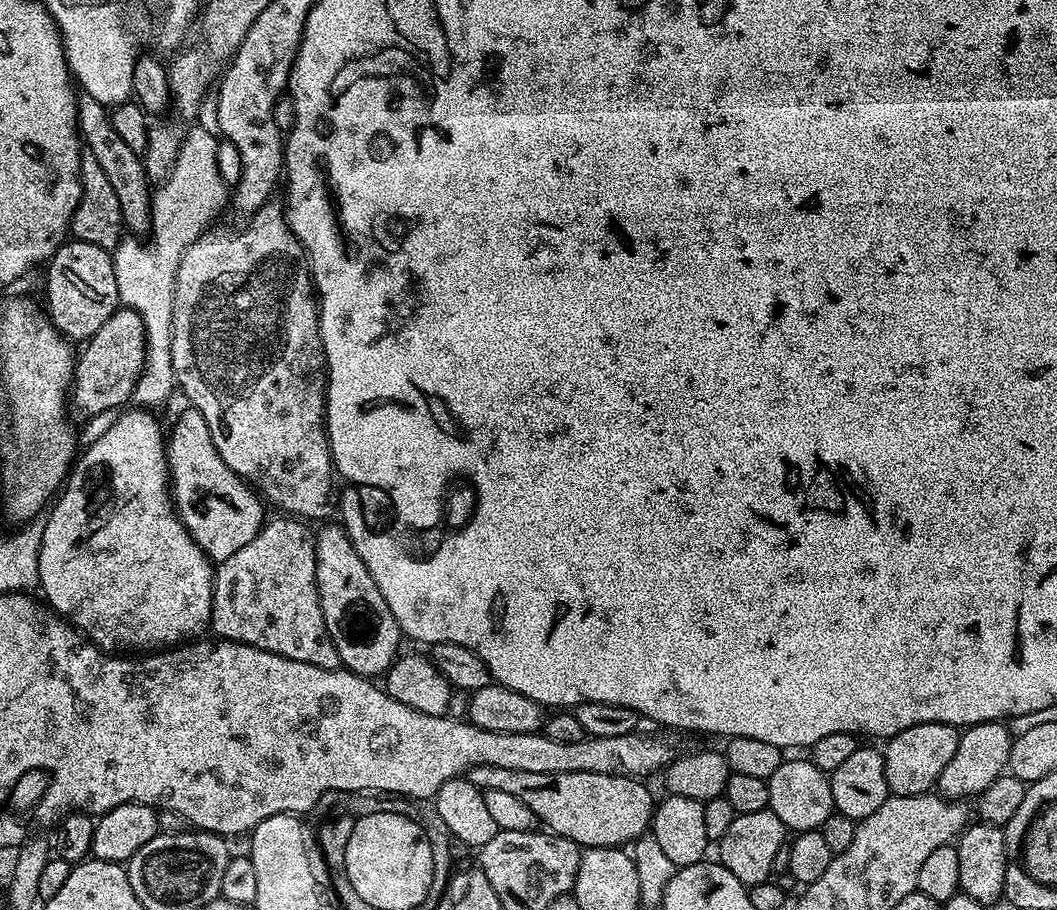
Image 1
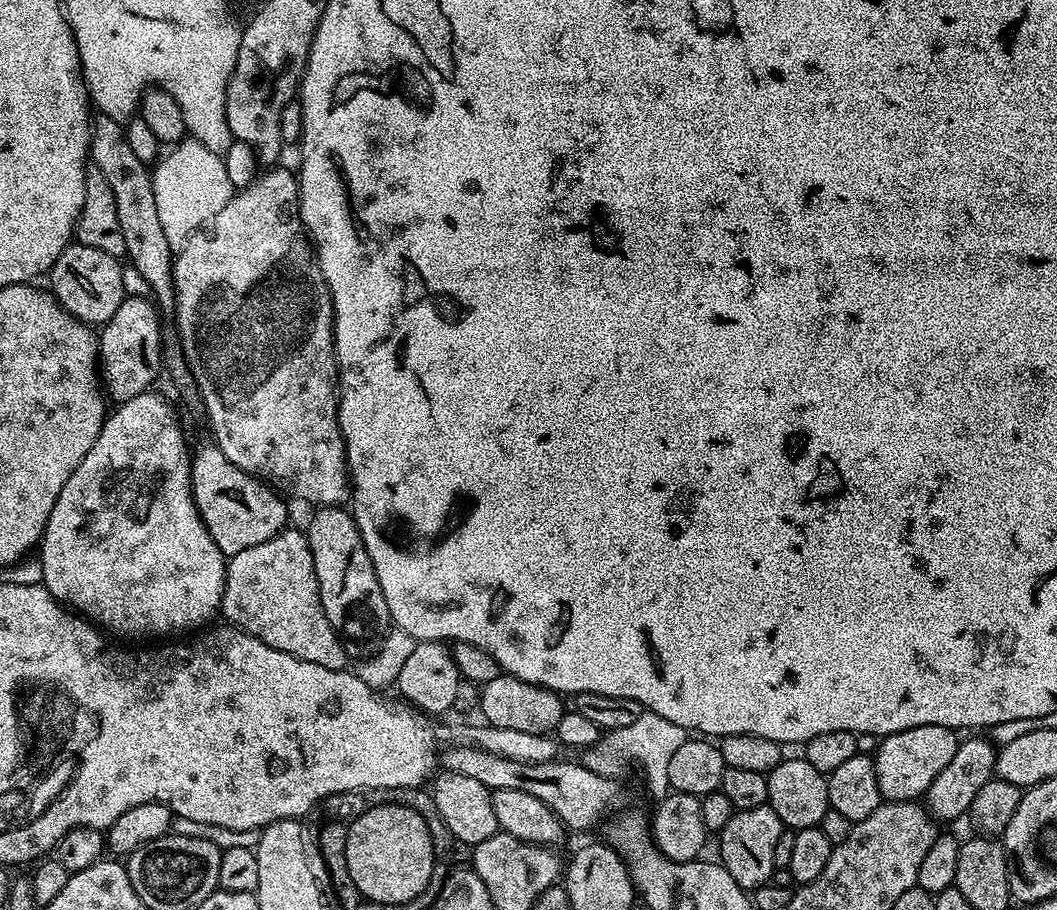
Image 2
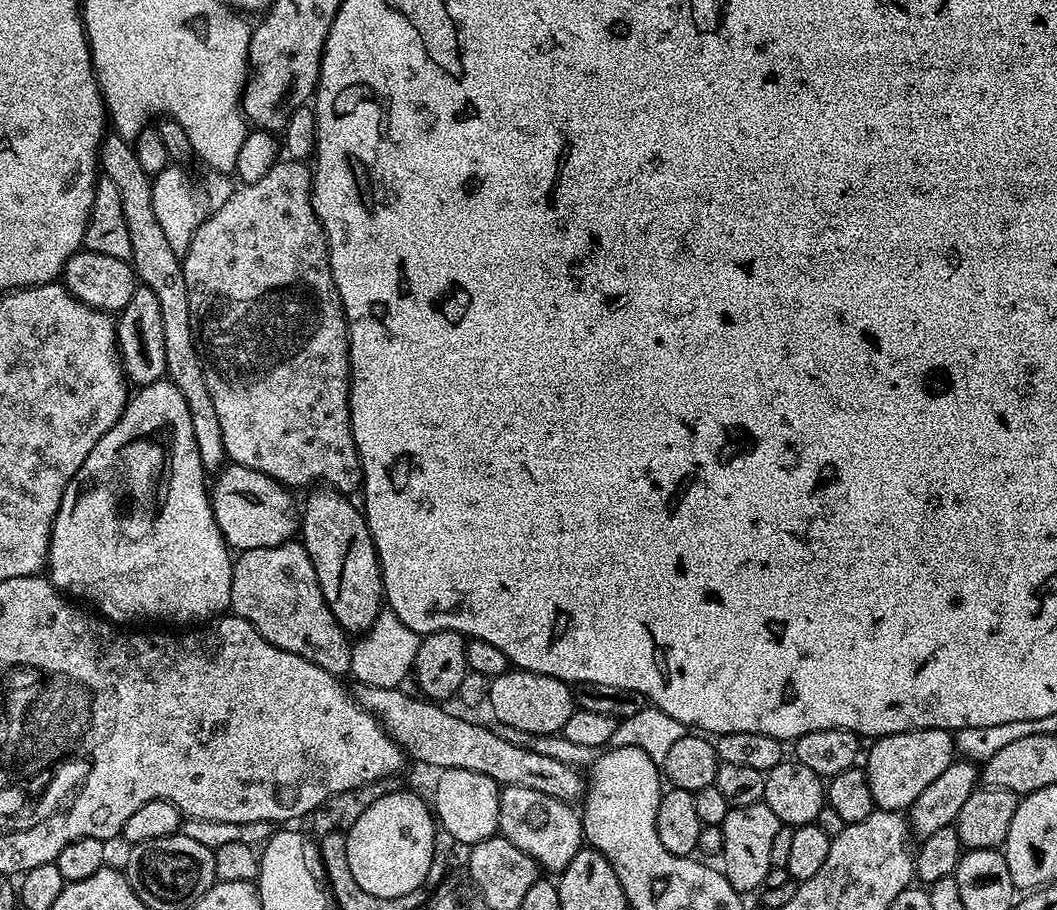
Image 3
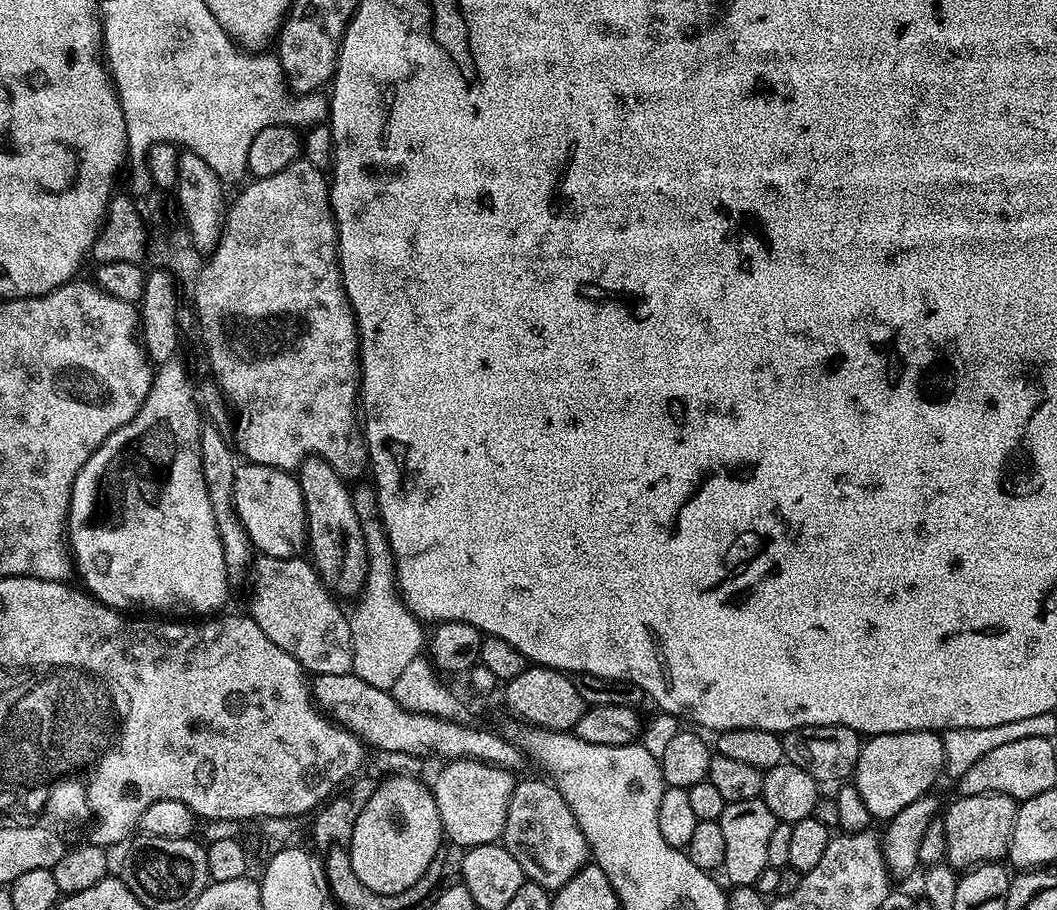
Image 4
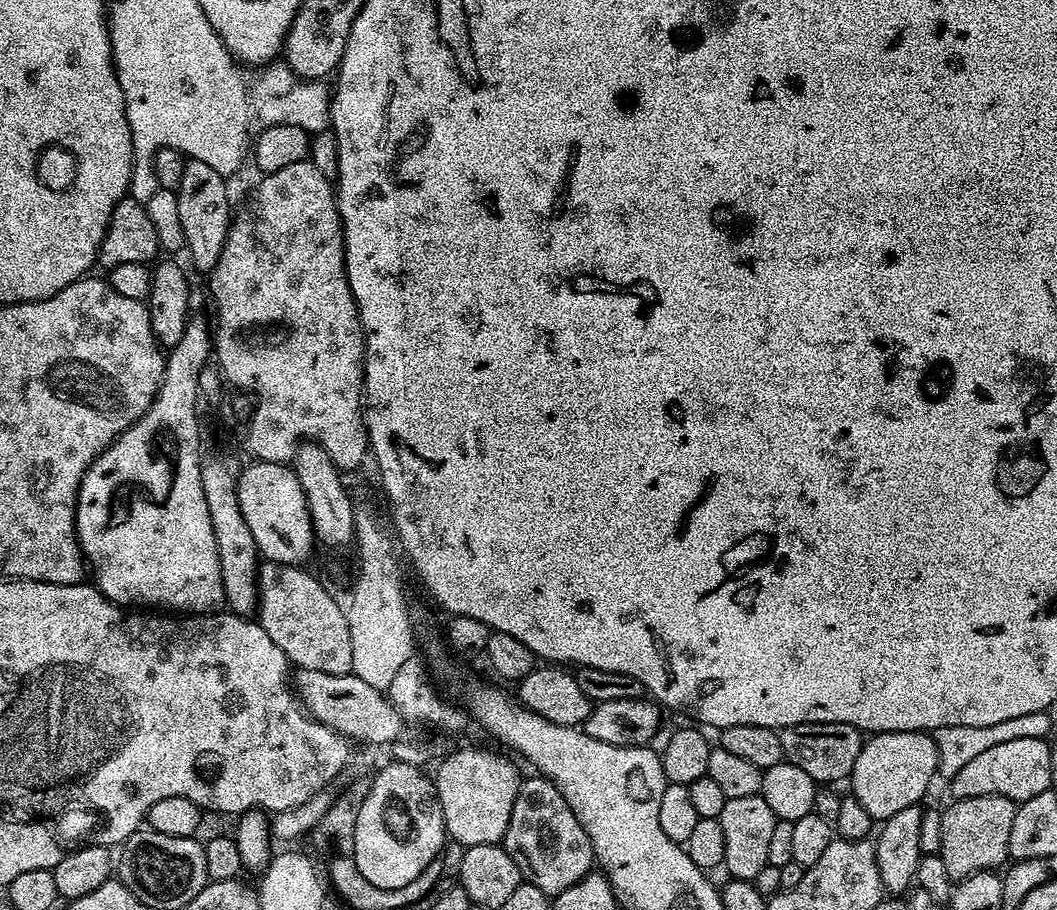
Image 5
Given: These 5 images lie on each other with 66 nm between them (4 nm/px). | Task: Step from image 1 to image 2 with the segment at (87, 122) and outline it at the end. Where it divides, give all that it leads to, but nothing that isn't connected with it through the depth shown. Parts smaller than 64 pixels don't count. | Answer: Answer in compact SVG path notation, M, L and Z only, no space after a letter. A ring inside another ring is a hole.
M97 115L92 122L90 138L91 167L102 170L102 178L114 190L114 202L118 209L118 222L122 226L122 239L126 242L126 256L131 267L142 274L148 284L148 292L154 297L161 313L171 313L176 307L176 287L172 281L174 249L166 242L162 221L158 218L158 205L154 202L154 186L149 165L134 155L130 142L126 142L125 125L109 116Z

